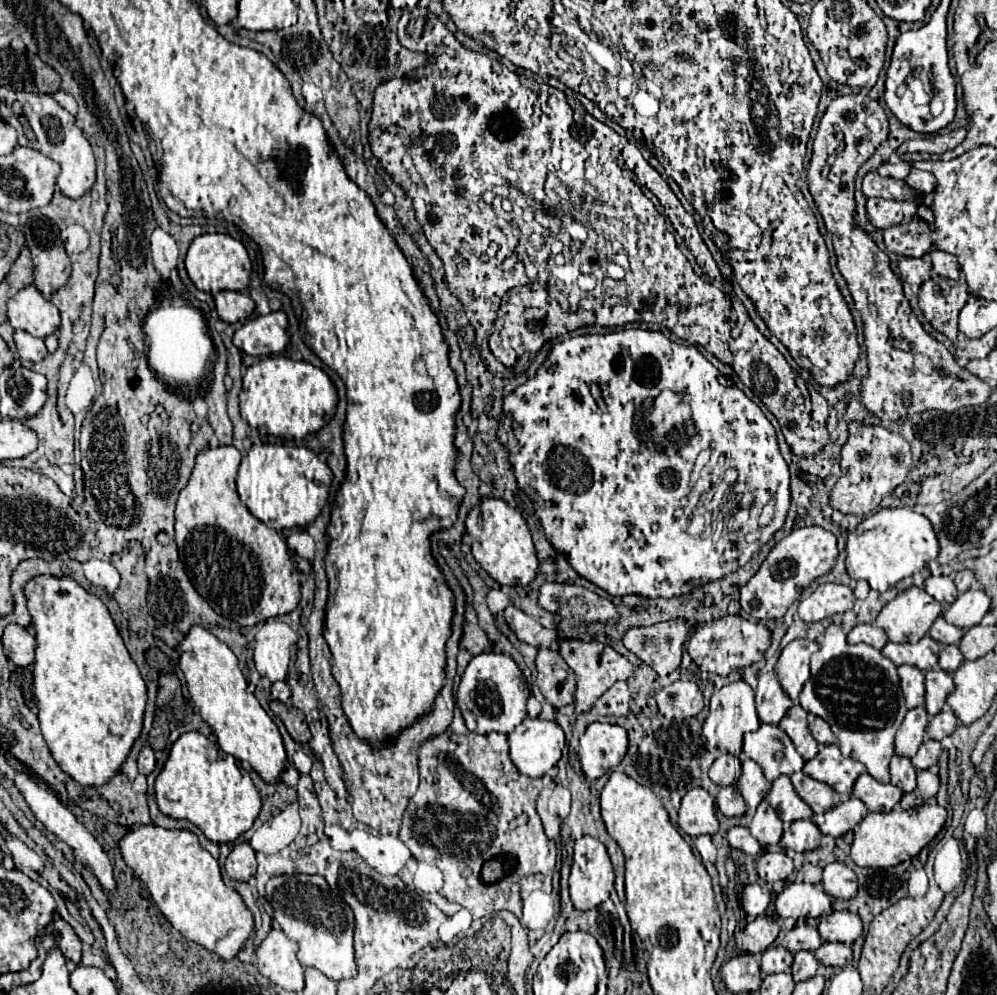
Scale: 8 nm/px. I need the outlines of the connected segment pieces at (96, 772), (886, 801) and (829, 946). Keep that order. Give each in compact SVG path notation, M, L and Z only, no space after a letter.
M35 577L25 585L25 595L27 595L27 609L33 617L33 627L35 627L35 639L37 639L37 651L35 651L35 665L33 665L33 693L35 693L35 701L39 707L39 723L41 723L41 731L45 737L45 743L49 745L57 765L79 785L83 787L93 787L93 785L103 785L107 783L107 779L111 779L111 775L115 775L115 771L121 771L133 743L137 741L137 737L141 735L143 729L143 713L145 713L145 705L147 705L147 687L145 681L137 669L137 665L133 663L129 651L125 649L125 643L107 611L107 607L101 603L99 597L87 593L75 579L71 577Z
M861 773L855 781L853 795L859 797L871 811L891 811L899 803L903 791L891 783L879 783L869 773Z
M823 943L815 951L815 957L823 965L843 967L851 961L851 945L847 945L847 943Z

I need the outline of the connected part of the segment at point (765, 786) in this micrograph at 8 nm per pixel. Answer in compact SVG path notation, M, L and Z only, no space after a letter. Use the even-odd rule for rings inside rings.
M743 759L743 771L741 771L741 777L737 781L737 787L749 807L749 811L753 811L761 799L767 795L767 791L771 789L771 783L765 779L763 775L763 769L751 761L751 759Z

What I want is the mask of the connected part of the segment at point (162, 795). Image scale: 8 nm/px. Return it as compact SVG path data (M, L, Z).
M191 731L183 733L155 781L159 811L171 819L187 819L197 825L205 837L217 845L233 843L241 833L251 829L261 811L261 795L249 773L233 755L227 755L213 739Z

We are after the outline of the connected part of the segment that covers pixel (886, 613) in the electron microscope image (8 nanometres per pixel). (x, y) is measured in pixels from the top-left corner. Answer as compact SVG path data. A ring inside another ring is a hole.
M909 587L889 601L875 619L893 643L917 643L941 615L943 607L925 589Z

